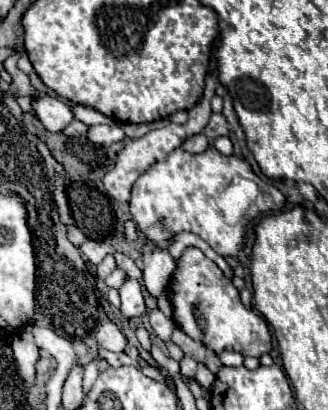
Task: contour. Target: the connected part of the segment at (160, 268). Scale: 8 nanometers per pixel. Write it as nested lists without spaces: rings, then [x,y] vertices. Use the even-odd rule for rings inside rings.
[[[151,241],[145,243],[143,261],[145,261],[143,277],[145,277],[147,291],[153,297],[159,297],[169,287],[169,281],[171,281],[171,275],[175,269],[175,261],[171,259],[169,253],[155,249],[155,245],[151,245]]]

